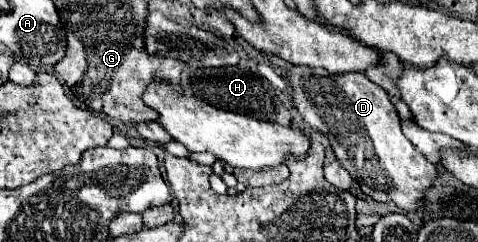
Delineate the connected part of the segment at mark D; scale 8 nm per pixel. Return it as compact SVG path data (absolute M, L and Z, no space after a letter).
M295 66L287 72L287 80L293 90L295 108L299 110L303 120L309 126L319 128L323 134L327 134L337 160L353 176L353 180L359 182L361 190L367 196L371 196L377 202L391 202L407 212L417 212L423 206L425 190L433 186L433 180L437 178L437 168L403 136L399 114L391 104L389 94L381 86L373 84L365 74L359 72L329 74L323 68L309 66Z

